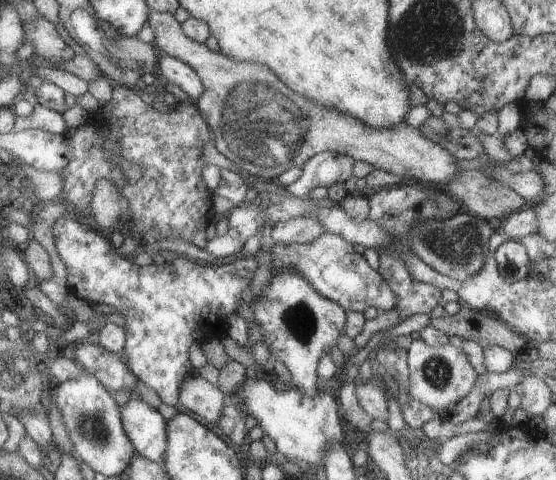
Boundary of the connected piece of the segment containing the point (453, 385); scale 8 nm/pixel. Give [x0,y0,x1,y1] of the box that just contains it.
[406,339,477,413]

